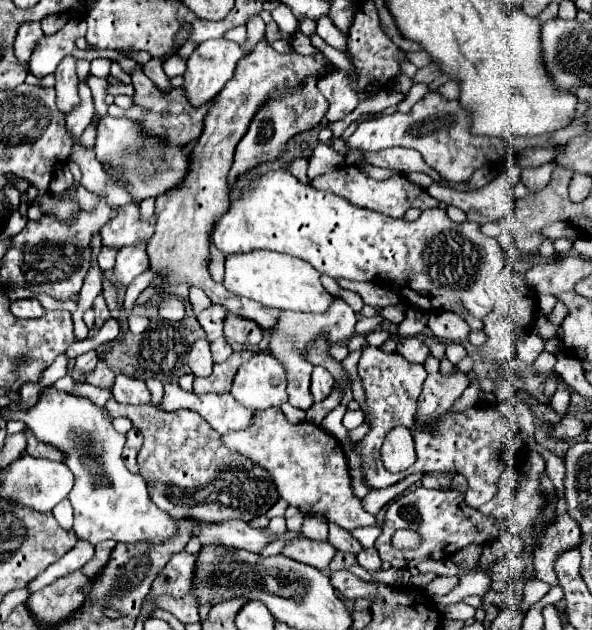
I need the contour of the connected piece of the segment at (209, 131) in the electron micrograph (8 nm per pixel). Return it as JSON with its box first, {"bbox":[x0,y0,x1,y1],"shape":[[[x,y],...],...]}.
{"bbox":[148,40,336,330],"shape":[[[262,40],[248,56],[238,62],[234,78],[222,88],[220,96],[214,98],[214,104],[204,118],[202,136],[192,150],[192,172],[188,174],[188,180],[184,180],[180,188],[164,192],[164,196],[156,198],[158,222],[156,232],[148,242],[148,258],[150,270],[162,276],[166,284],[186,282],[190,286],[198,286],[214,304],[220,304],[234,314],[254,320],[256,324],[260,324],[262,330],[274,328],[276,320],[280,318],[278,308],[266,308],[258,302],[240,298],[210,278],[208,254],[212,224],[216,224],[216,220],[220,220],[224,210],[228,210],[230,206],[226,176],[232,166],[234,148],[248,130],[256,108],[260,108],[264,100],[272,100],[272,96],[282,96],[284,92],[298,88],[300,84],[304,84],[306,78],[320,80],[320,76],[324,76],[324,72],[332,72],[332,68],[336,66],[320,56],[303,56],[296,52],[278,54],[266,40]]]}

